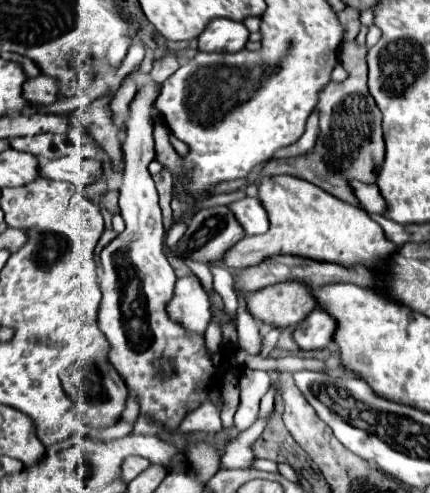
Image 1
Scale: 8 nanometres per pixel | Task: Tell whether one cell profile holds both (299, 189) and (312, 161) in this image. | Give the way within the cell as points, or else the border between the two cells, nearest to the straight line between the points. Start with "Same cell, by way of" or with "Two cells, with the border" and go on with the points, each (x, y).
Two cells, with the border (258, 180), (276, 175), (296, 176), (311, 182), (311, 184), (320, 186), (325, 192), (331, 193), (335, 198), (339, 197), (339, 200), (352, 205)

